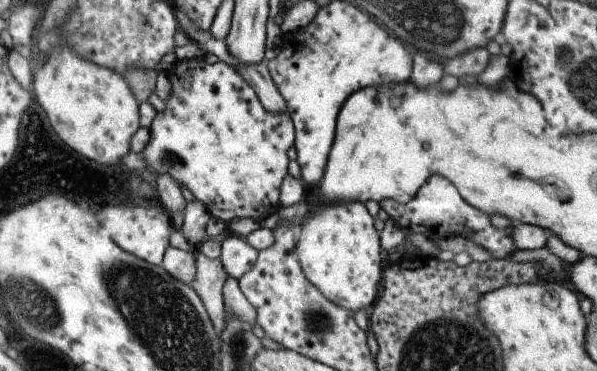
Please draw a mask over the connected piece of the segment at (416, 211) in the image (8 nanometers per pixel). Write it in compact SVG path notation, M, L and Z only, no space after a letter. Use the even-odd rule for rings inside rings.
M429 175L429 179L413 195L413 199L409 199L409 203L400 204L392 199L382 199L378 204L405 233L417 233L417 223L421 221L421 215L447 215L449 217L449 221L445 221L447 233L463 235L471 243L483 247L494 260L505 260L505 257L509 257L516 250L513 241L507 237L507 232L495 229L490 224L489 216L465 203L455 187L441 175Z

